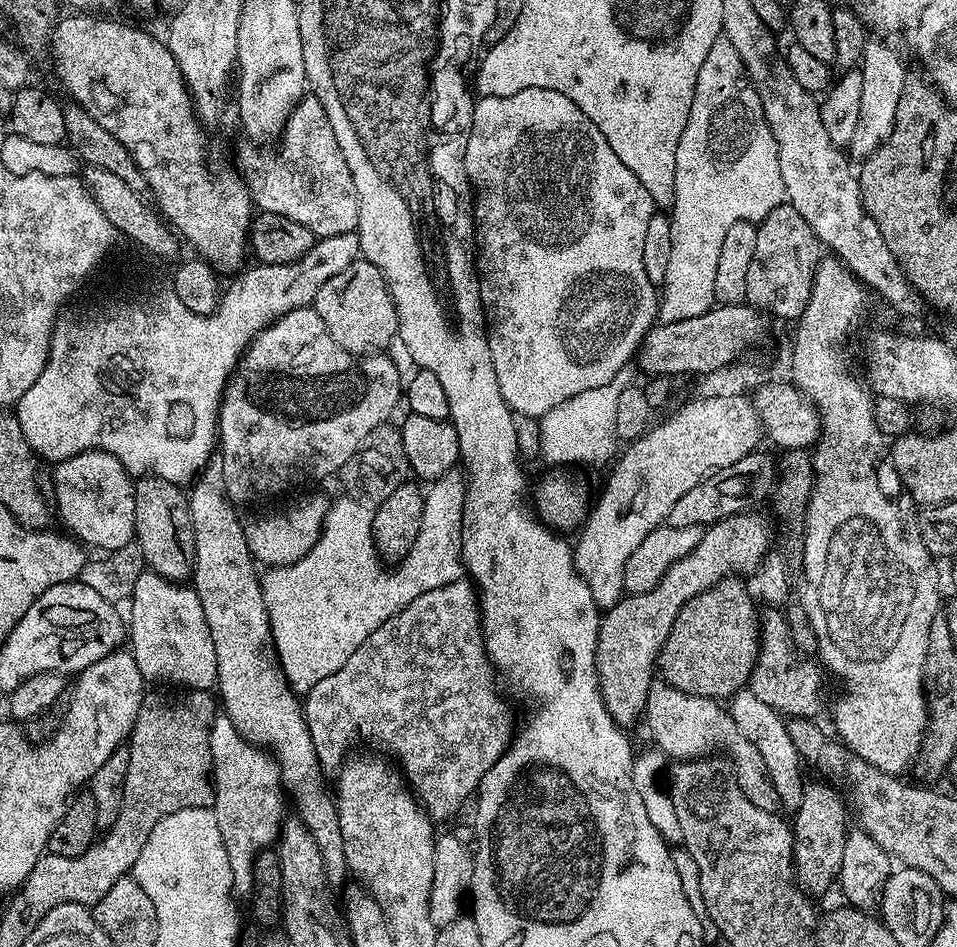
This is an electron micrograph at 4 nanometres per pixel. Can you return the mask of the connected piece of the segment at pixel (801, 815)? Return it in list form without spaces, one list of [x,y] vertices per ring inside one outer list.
[[[828,782],[805,783],[801,804],[794,809],[796,824],[792,829],[792,859],[796,866],[796,878],[809,897],[817,898],[840,875],[842,854],[850,833],[850,812],[839,788]]]

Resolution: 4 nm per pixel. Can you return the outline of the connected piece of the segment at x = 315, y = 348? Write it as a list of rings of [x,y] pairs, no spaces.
[[[315,307],[299,308],[279,316],[268,327],[253,338],[251,344],[240,357],[235,372],[228,377],[224,388],[224,399],[220,402],[220,418],[218,421],[218,455],[222,458],[222,478],[226,482],[226,494],[233,505],[240,503],[252,504],[255,500],[264,500],[267,496],[280,496],[291,488],[300,488],[303,484],[312,484],[315,480],[324,480],[327,476],[335,477],[340,468],[350,461],[365,438],[378,426],[389,423],[396,412],[396,407],[402,404],[402,383],[392,357],[388,354],[373,354],[370,356],[351,356],[326,330],[322,318],[318,318]]]

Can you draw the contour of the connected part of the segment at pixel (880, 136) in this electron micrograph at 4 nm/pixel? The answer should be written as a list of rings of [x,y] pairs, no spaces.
[[[870,40],[865,46],[858,71],[862,74],[861,111],[848,150],[853,157],[856,155],[867,158],[870,153],[883,147],[893,132],[894,116],[902,90],[907,84],[908,74],[901,54],[894,47],[876,40]]]

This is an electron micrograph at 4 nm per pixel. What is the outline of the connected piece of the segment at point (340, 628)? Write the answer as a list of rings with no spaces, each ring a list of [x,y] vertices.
[[[460,470],[450,471],[435,481],[431,488],[432,493],[427,493],[424,502],[424,527],[420,529],[412,549],[393,567],[396,568],[393,572],[387,572],[383,568],[385,565],[376,550],[376,538],[372,535],[373,509],[367,503],[344,494],[340,496],[341,500],[331,501],[328,517],[324,519],[324,529],[320,531],[318,542],[314,542],[307,554],[298,558],[298,562],[278,564],[263,573],[260,589],[272,627],[272,645],[276,648],[280,669],[284,671],[284,677],[293,692],[306,694],[314,686],[318,686],[322,678],[337,672],[350,658],[350,654],[354,654],[354,650],[358,650],[358,646],[362,646],[362,642],[366,642],[366,638],[370,638],[370,634],[378,630],[378,626],[410,606],[414,598],[461,579],[465,473]]]

